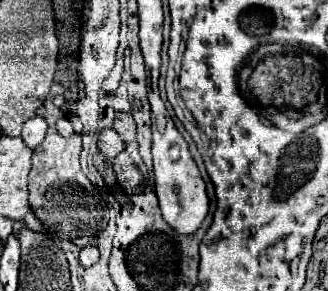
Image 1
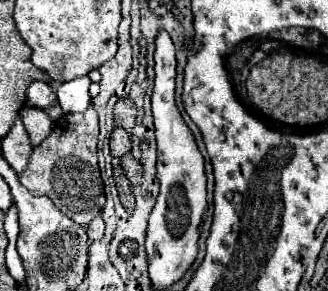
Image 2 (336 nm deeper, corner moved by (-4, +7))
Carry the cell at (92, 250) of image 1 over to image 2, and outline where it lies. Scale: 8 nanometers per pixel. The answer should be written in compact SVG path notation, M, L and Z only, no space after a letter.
M96 215L96 217L92 219L92 223L88 225L88 239L90 239L90 241L96 241L96 239L100 239L100 237L104 237L104 221L102 221L100 215Z

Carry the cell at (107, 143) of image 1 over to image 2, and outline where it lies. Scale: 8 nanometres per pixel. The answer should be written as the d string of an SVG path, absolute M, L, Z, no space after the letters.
M116 127L116 129L112 131L112 135L110 135L110 151L112 151L112 155L114 155L114 157L122 157L124 153L130 151L130 147L132 147L132 143L130 143L130 133L128 133L126 129Z

